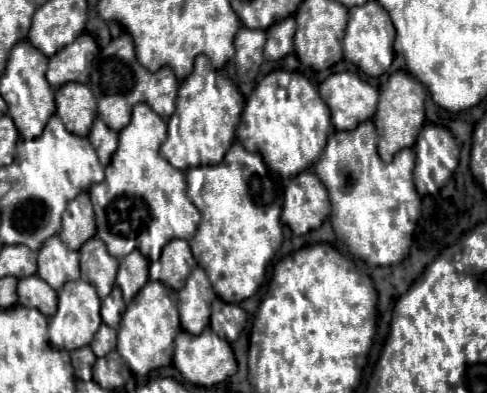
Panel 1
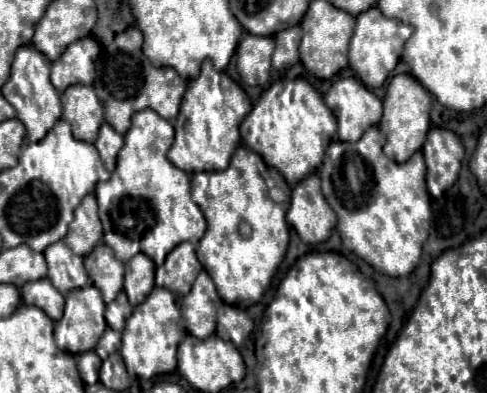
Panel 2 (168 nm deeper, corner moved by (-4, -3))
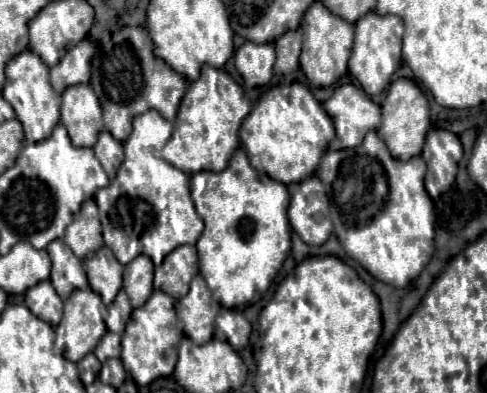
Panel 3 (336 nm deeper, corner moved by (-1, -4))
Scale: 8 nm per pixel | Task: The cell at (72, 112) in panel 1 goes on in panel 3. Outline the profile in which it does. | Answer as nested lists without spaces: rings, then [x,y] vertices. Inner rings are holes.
[[[88,84],[62,92],[62,120],[74,146],[94,146],[102,126],[100,100]]]

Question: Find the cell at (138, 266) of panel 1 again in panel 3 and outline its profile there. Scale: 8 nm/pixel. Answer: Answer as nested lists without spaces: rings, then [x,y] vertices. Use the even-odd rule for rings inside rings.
[[[136,256],[130,264],[124,266],[124,290],[130,298],[130,304],[142,306],[152,294],[154,264],[148,256]]]

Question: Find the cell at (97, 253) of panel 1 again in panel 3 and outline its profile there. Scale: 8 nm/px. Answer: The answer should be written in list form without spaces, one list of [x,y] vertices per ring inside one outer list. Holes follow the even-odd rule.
[[[102,246],[92,258],[84,262],[90,288],[96,290],[104,304],[110,304],[118,290],[122,288],[122,270],[124,266],[114,258],[112,250]]]

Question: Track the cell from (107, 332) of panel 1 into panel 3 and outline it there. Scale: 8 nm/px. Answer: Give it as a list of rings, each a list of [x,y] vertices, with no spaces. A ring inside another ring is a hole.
[[[106,332],[104,338],[98,342],[94,354],[96,358],[100,358],[100,362],[106,362],[108,358],[116,358],[120,356],[120,334],[114,334],[114,332]]]

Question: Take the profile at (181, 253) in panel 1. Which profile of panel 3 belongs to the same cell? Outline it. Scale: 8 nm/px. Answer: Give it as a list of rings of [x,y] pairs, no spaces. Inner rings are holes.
[[[178,246],[164,262],[155,268],[153,287],[164,290],[172,298],[182,298],[188,292],[188,284],[198,274],[198,256],[194,246]]]

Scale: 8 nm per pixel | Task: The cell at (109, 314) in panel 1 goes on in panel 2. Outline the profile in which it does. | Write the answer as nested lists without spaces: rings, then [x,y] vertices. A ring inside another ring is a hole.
[[[122,290],[116,299],[106,306],[105,319],[107,325],[111,329],[121,331],[132,311],[133,307],[130,305],[126,293]]]

